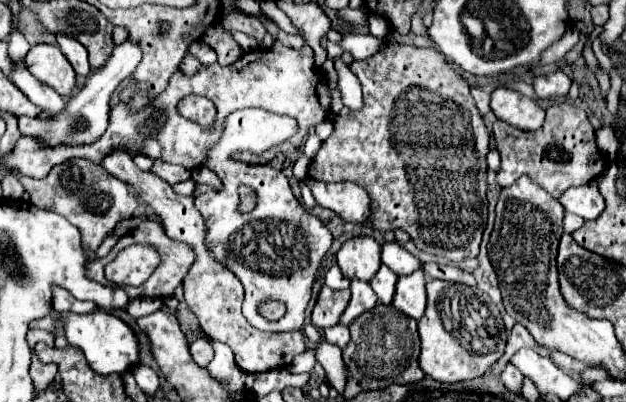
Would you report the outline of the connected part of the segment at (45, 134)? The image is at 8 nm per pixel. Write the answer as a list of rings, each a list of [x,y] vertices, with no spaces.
[[[123,42],[121,46],[115,46],[115,50],[113,50],[111,58],[107,60],[107,64],[103,68],[99,68],[97,72],[89,74],[85,86],[77,94],[71,96],[67,108],[55,120],[51,120],[51,118],[39,120],[39,118],[21,116],[19,118],[21,134],[39,136],[41,140],[45,140],[51,146],[61,144],[61,142],[65,142],[65,144],[89,144],[89,142],[95,142],[107,128],[109,96],[111,96],[111,92],[117,90],[121,86],[121,82],[131,78],[131,74],[139,66],[139,60],[141,60],[141,50],[139,50],[137,44]]]

